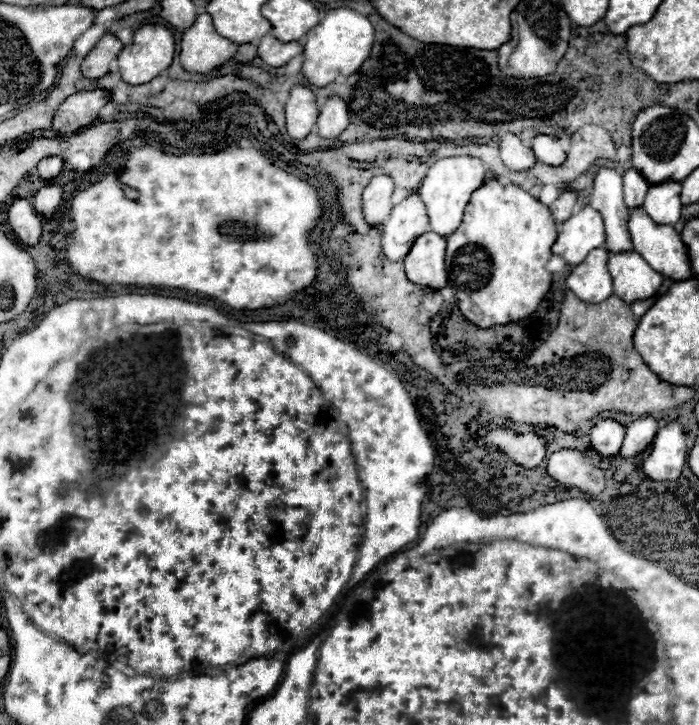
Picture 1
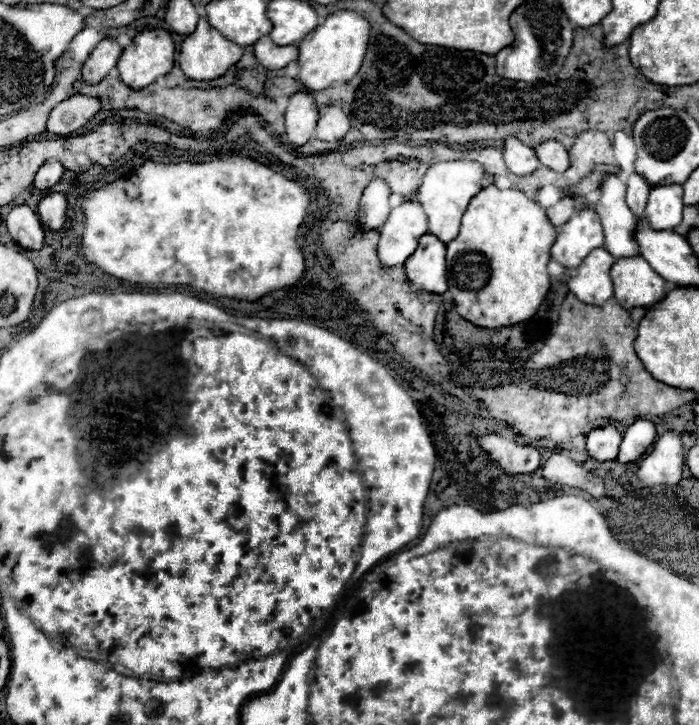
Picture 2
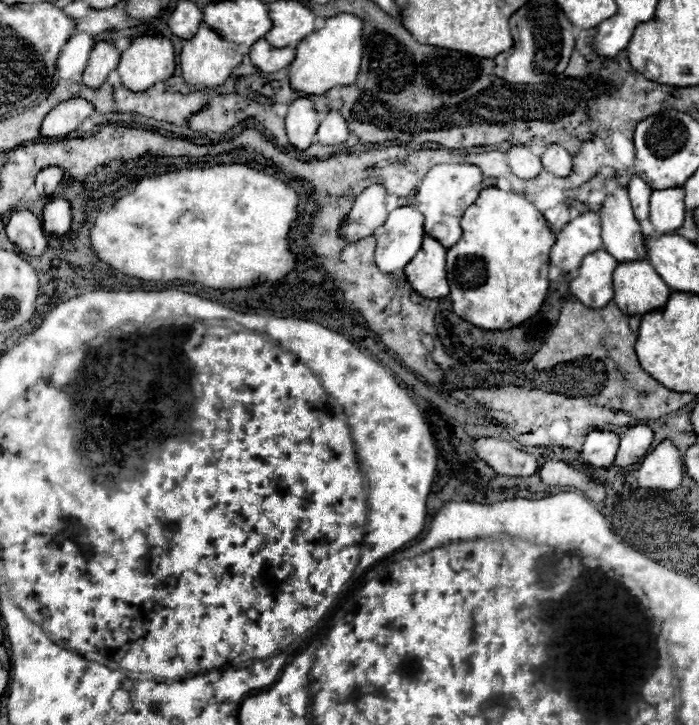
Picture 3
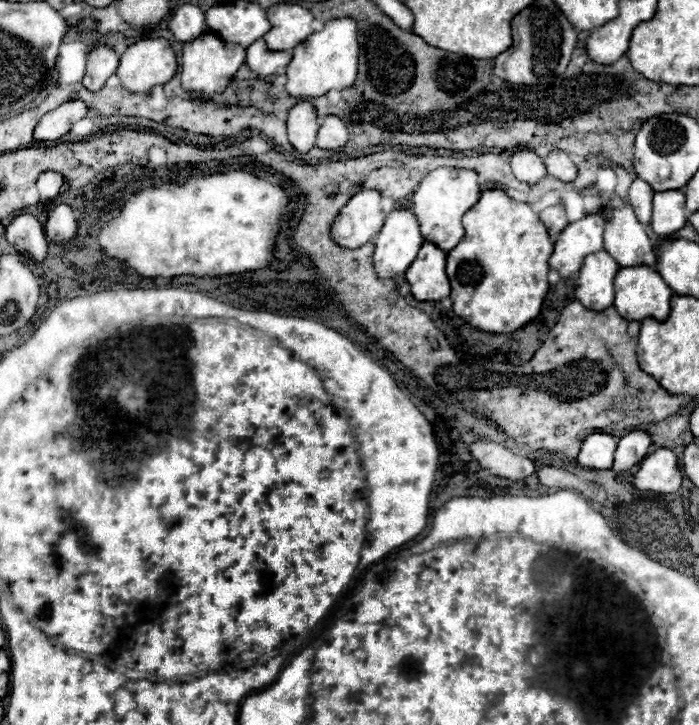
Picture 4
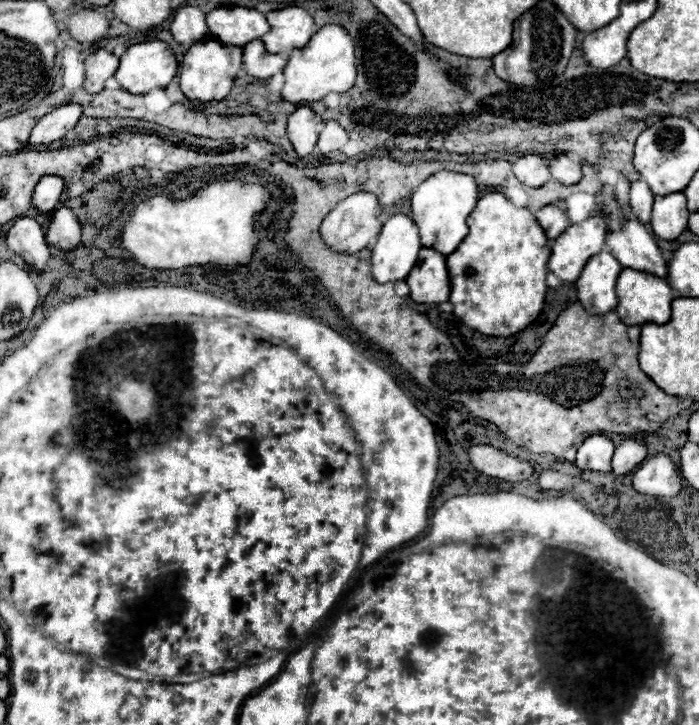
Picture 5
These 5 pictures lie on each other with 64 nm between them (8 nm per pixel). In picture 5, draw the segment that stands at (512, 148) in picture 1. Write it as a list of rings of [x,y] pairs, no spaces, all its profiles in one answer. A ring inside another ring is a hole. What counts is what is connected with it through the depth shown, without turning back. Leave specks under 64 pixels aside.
[[[534,154],[518,158],[512,164],[512,170],[514,170],[514,176],[530,188],[540,188],[550,180],[550,168],[540,156],[534,156]]]

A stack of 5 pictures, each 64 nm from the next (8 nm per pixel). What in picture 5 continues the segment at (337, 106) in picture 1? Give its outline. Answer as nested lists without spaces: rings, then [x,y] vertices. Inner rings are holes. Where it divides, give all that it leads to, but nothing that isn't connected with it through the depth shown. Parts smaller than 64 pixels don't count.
[[[328,120],[324,122],[322,130],[320,130],[320,136],[318,136],[318,144],[316,144],[316,150],[324,156],[328,154],[334,154],[334,152],[340,152],[340,148],[348,142],[348,134],[346,130],[336,124],[334,120]]]

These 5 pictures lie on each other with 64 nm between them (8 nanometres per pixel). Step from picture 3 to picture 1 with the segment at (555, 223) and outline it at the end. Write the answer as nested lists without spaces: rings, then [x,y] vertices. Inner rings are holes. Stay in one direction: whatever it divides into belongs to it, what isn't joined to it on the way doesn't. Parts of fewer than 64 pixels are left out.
[[[564,192],[554,204],[548,206],[552,218],[556,224],[562,224],[564,220],[568,220],[572,216],[572,208],[574,208],[574,202],[576,202],[576,196],[574,192]]]

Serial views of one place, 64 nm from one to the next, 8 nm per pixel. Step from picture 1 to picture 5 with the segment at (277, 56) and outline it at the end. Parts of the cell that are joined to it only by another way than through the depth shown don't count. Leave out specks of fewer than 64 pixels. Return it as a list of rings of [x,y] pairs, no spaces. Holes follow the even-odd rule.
[[[254,40],[246,44],[242,54],[242,72],[252,76],[256,82],[264,82],[272,78],[276,72],[282,72],[288,56],[278,56],[278,54],[268,54],[262,40]]]

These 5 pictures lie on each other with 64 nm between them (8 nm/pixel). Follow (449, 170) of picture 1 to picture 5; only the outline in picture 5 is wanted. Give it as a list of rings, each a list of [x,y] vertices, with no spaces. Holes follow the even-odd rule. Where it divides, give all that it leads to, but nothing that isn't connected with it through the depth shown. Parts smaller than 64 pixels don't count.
[[[444,170],[444,172],[430,176],[428,180],[424,180],[412,194],[412,202],[410,202],[412,220],[418,226],[420,244],[424,248],[434,248],[436,252],[440,252],[444,256],[452,254],[468,234],[466,218],[474,210],[478,198],[480,198],[478,184],[468,174],[454,174],[454,172]]]

